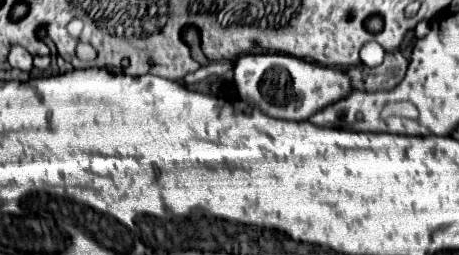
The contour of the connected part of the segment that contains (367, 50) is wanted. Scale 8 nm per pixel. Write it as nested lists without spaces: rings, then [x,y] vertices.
[[[367,43],[361,49],[361,63],[369,65],[369,67],[381,65],[383,57],[385,57],[385,49],[381,45],[377,45],[377,43]]]

